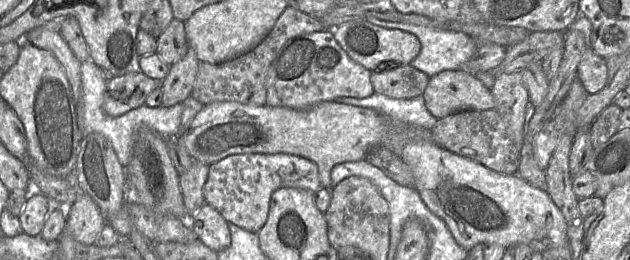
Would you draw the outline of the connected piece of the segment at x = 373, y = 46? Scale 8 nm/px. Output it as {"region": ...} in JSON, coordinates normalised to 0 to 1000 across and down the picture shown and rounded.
{"region":[[[579,73],[551,81],[529,112],[527,127],[552,215],[589,277],[608,238],[625,238],[633,254],[651,246],[668,192],[668,165],[659,135],[632,112],[608,108]]]}

